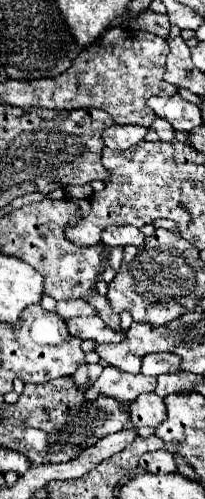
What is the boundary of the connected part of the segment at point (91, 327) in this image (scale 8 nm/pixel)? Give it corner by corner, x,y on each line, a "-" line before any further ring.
100,316
94,318
70,318
66,320
70,334
80,336
80,338
90,338
96,342
120,342
122,340
122,332
114,332
110,330

